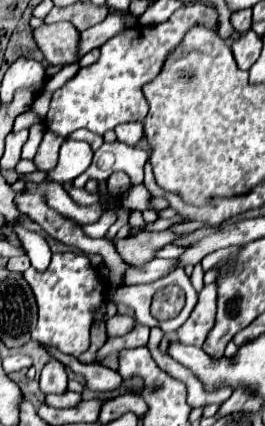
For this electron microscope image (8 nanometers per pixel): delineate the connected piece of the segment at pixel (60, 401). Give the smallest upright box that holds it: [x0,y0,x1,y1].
[46,392,82,408]

